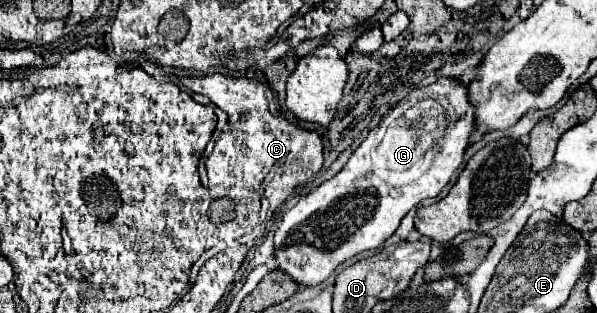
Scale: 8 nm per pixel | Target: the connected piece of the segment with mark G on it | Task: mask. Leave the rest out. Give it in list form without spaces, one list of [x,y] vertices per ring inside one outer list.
[[[440,77],[436,83],[414,89],[404,97],[382,119],[382,123],[368,133],[364,143],[354,151],[346,167],[336,177],[318,185],[284,213],[282,223],[274,233],[276,269],[288,275],[296,285],[316,287],[324,283],[344,261],[380,247],[398,229],[400,219],[410,209],[418,207],[424,199],[436,197],[462,163],[462,155],[474,131],[474,107],[468,103],[466,89],[468,87],[456,79]]]

